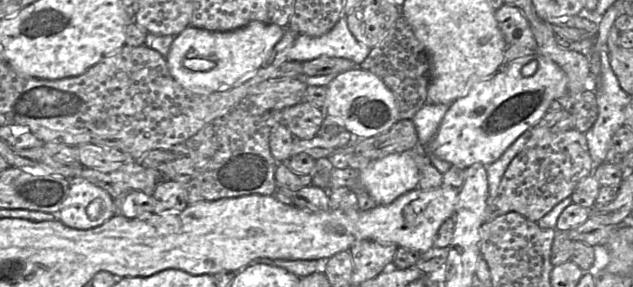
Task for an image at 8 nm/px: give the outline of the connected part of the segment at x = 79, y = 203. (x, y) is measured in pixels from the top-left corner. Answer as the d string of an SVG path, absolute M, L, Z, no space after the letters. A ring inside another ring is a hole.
M80 179L71 180L57 220L73 229L88 230L103 225L113 216L115 204L110 194L86 179Z

